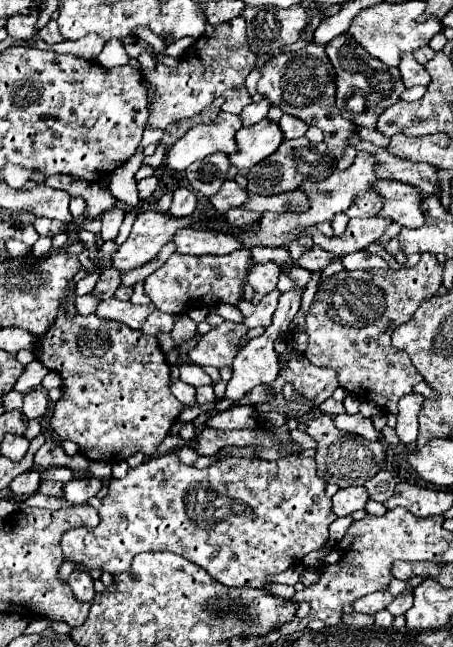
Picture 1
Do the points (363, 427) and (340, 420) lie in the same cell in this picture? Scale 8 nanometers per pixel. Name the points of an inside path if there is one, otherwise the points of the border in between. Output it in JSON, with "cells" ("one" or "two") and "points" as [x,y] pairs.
{"cells":"one","points":[[352,422]]}

